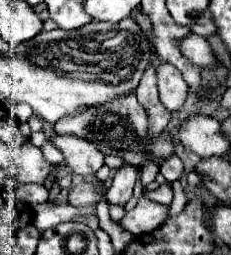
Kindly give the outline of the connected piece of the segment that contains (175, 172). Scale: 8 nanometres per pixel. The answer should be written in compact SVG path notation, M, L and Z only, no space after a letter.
M170 157L160 167L160 173L166 177L166 181L178 181L182 177L182 171L184 171L184 165L182 165L182 161L178 157Z

